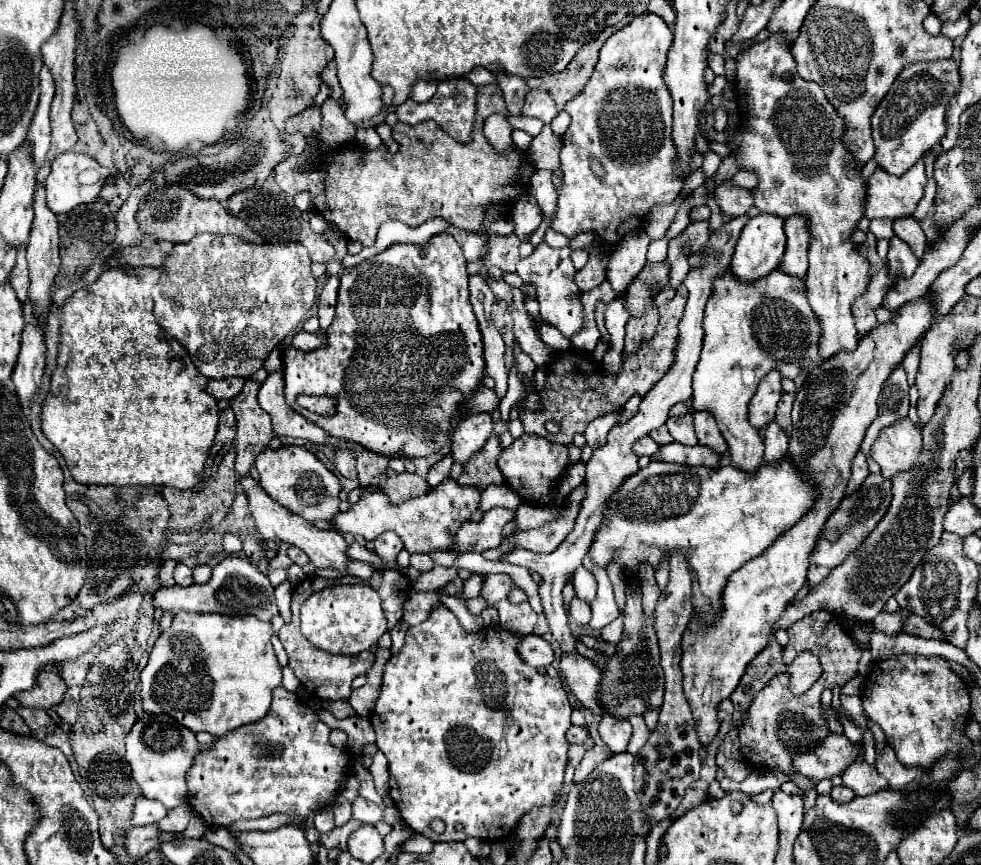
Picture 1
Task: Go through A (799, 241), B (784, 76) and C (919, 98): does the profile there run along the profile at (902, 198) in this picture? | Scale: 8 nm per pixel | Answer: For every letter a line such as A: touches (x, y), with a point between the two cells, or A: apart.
A: apart
B: touches (866, 194)
C: touches (903, 173)

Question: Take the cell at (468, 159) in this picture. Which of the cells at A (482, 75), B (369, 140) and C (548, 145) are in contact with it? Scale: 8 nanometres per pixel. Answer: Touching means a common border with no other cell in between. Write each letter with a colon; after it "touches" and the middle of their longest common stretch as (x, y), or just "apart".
A: touches (489, 85)
B: touches (366, 148)
C: touches (529, 161)

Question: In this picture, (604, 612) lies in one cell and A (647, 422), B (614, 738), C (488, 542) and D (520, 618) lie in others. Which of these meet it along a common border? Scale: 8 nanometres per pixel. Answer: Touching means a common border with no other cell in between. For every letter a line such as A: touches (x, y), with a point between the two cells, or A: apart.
A: touches (584, 556)
B: apart
C: apart
D: apart

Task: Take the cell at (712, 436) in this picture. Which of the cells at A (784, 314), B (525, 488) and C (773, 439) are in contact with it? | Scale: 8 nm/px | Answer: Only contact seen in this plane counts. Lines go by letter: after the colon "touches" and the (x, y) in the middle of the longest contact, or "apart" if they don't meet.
A: touches (717, 426)
B: apart
C: apart

